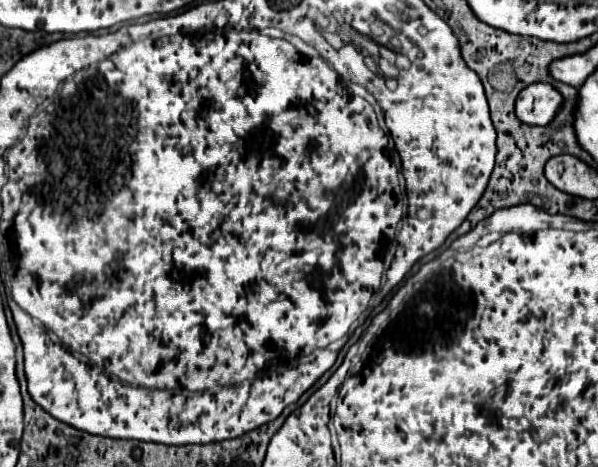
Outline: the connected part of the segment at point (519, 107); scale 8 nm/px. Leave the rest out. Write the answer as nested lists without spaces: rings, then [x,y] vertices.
[[[536,82],[526,86],[516,98],[516,116],[522,124],[528,126],[546,126],[558,112],[562,96],[552,84]]]

